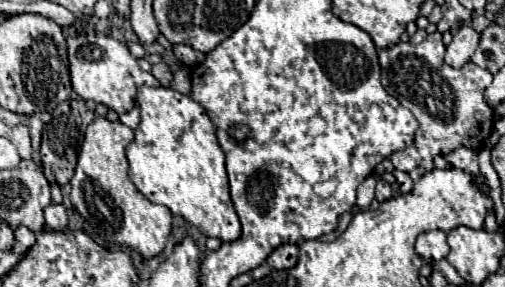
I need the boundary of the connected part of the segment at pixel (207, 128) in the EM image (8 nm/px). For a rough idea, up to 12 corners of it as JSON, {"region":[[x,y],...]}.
{"region":[[138,87],[128,175],[204,235],[240,237],[206,109]]}

